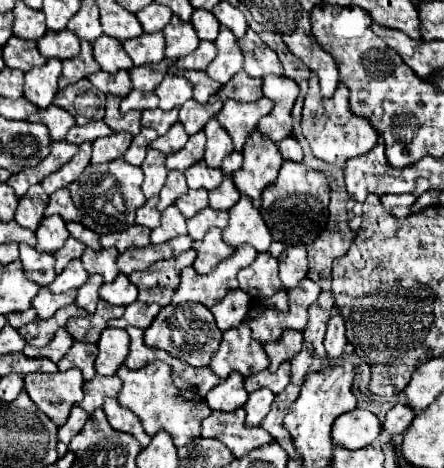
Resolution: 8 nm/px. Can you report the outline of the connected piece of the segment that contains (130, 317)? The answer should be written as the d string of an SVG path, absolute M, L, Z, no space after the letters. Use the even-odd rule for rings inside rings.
M134 302L130 306L126 306L126 312L122 318L110 320L108 326L112 328L126 328L126 326L136 326L140 330L146 330L150 326L150 322L154 320L154 316L158 314L160 306L158 304L144 304L144 302Z

